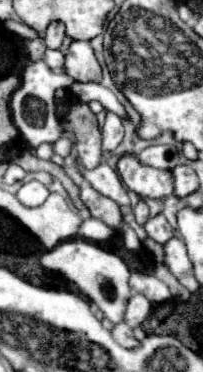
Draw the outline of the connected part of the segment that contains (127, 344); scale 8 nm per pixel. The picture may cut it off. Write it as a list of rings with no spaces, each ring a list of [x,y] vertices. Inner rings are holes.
[[[123,322],[123,324],[117,324],[111,334],[113,334],[113,338],[115,338],[123,348],[137,348],[137,346],[141,346],[141,342],[133,338],[133,330],[131,330],[125,322]]]

